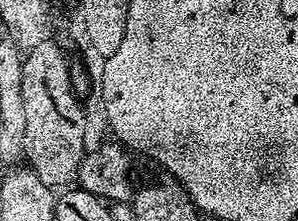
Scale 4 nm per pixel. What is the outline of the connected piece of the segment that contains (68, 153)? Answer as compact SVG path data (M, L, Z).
M50 37L26 51L21 96L25 100L26 165L47 186L63 188L76 181L85 155L83 141L87 138L87 130L83 127L80 95L71 87L69 58L55 42L56 39Z

